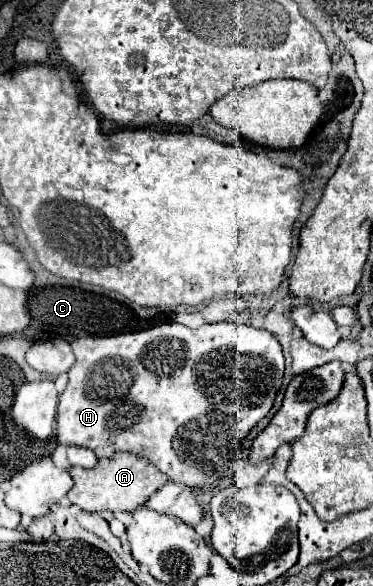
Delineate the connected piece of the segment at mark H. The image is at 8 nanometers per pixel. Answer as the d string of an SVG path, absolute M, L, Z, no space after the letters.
M160 324L140 332L128 332L118 336L86 336L72 342L72 350L76 356L74 366L68 372L68 386L60 396L58 404L58 442L62 444L78 444L92 448L98 458L112 456L114 452L136 452L148 458L160 472L164 472L172 482L182 482L190 488L210 488L218 482L218 476L228 476L230 464L224 464L224 452L232 452L240 440L252 430L252 426L262 420L274 404L274 398L282 386L284 376L284 354L278 338L268 330L258 330L246 324L206 324L200 328L186 328L182 324Z

